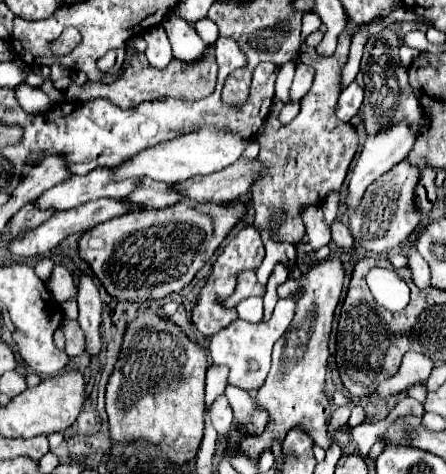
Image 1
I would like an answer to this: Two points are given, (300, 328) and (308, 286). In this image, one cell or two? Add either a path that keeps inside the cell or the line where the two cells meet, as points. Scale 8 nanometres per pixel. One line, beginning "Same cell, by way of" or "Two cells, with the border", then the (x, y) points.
Same cell, by way of (302, 307)

